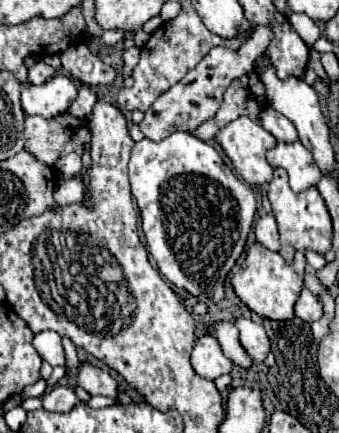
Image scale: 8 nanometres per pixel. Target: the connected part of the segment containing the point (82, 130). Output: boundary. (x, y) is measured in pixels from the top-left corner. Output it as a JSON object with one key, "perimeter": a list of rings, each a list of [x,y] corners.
{"perimeter":[[[68,110],[54,118],[26,114],[26,150],[42,164],[52,166],[62,154],[90,150],[90,130],[82,118],[74,118]]]}

